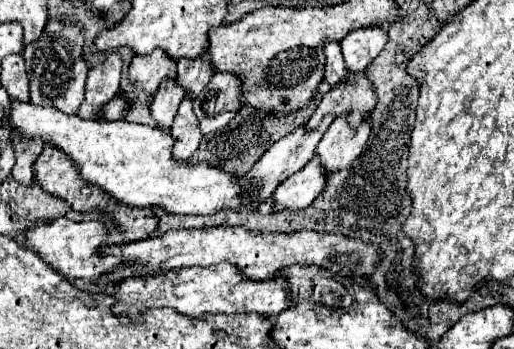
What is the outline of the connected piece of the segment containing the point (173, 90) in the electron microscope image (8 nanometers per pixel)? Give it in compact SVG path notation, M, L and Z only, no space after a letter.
M164 81L154 95L154 101L150 105L150 115L156 121L156 125L164 131L168 131L174 123L174 115L178 111L180 101L184 99L184 89L174 81Z

